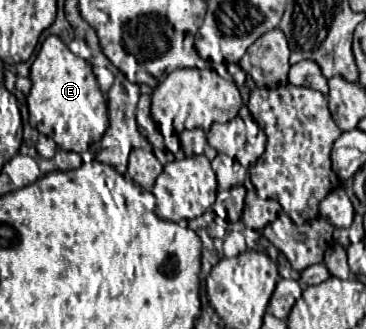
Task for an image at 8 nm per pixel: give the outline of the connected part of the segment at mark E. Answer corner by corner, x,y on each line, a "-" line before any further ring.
55,35
47,37
31,65
31,91
27,95
29,123
39,133
51,137
61,149
83,153
91,143
97,143
107,125
107,101
97,85
91,65
79,55
71,53
69,47

